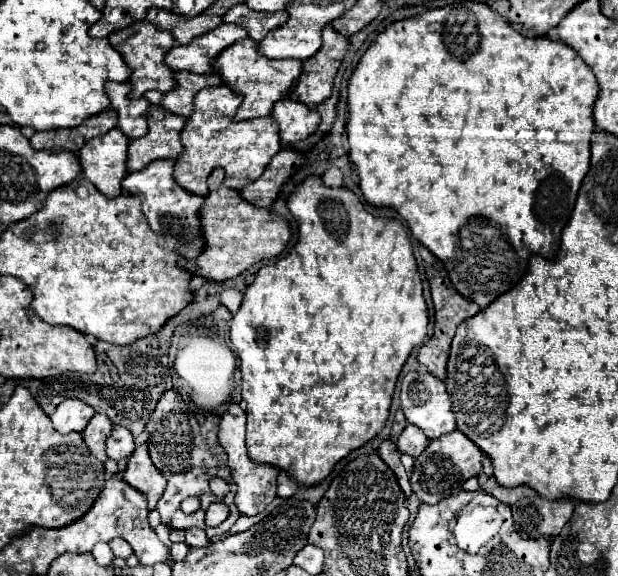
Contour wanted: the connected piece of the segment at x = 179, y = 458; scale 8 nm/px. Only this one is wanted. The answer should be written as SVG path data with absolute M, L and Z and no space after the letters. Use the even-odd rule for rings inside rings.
M168 390L162 394L162 398L158 400L152 416L146 422L146 432L148 432L148 452L150 452L150 460L154 462L154 466L162 472L162 476L168 480L166 492L162 496L162 500L158 502L158 512L162 516L162 524L170 526L170 528L178 528L178 530L186 530L186 528L202 528L210 540L222 538L232 524L238 520L240 512L234 504L234 484L230 482L230 470L228 470L228 456L224 452L224 448L218 442L218 422L220 416L216 414L202 414L202 412L190 412L186 402L182 400L182 396L176 390ZM210 478L222 478L228 482L230 490L224 498L218 498L210 492L208 488L208 480ZM188 496L198 496L202 500L202 506L198 512L186 516L180 510L180 502ZM212 502L224 502L230 508L230 516L226 518L226 522L222 522L216 528L210 528L204 524L204 514L206 508Z

